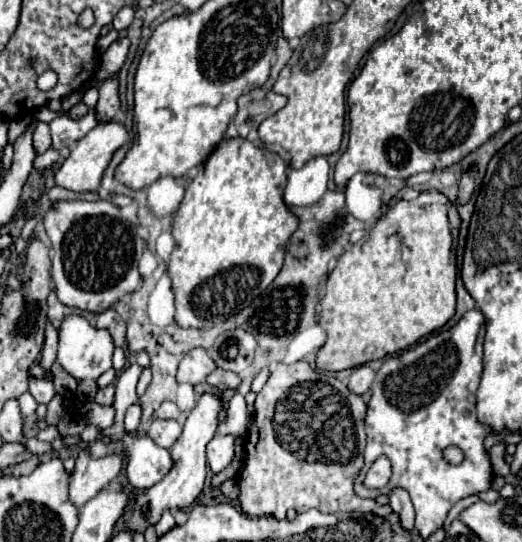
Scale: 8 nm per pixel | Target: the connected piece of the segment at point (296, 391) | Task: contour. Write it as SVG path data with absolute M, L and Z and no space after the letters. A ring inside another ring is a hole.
M296 361L292 365L284 365L278 363L272 371L270 377L264 385L264 389L256 395L256 403L254 403L254 417L248 425L248 433L246 433L246 459L244 459L244 467L238 475L238 487L240 487L240 495L238 495L238 503L242 507L244 513L248 515L272 515L276 519L286 519L286 511L288 509L296 509L298 513L308 511L308 509L318 509L322 513L350 513L350 511L360 511L360 513L376 513L378 505L374 499L360 499L352 485L354 479L364 463L364 447L366 447L366 433L364 433L364 415L366 415L366 403L362 401L360 395L352 395L352 391L348 391L348 387L336 379L332 373L324 373L324 371L316 371L312 369L306 361Z

